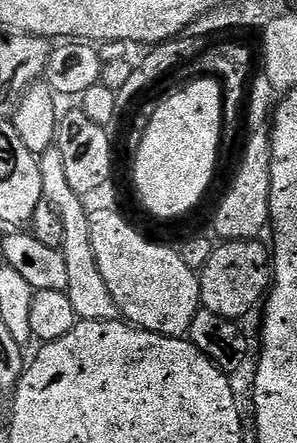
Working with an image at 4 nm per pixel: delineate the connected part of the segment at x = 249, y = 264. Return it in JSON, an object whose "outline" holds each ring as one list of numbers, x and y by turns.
{"outline":[[233,239,213,246,210,261,198,272,200,281,200,301,203,310,218,313,218,317,226,317,237,321,243,320,243,315,248,315,252,310,261,306,262,300,267,296,274,274,272,252,267,246,263,247,260,239]]}

